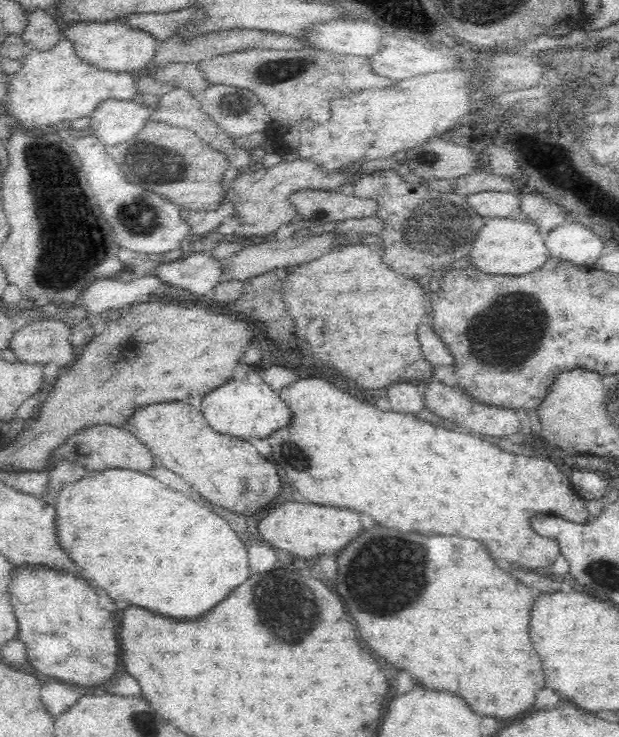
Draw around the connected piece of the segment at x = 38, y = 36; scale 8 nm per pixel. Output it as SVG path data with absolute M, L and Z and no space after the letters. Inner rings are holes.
M36 9L27 12L27 23L21 37L28 50L50 50L62 38L62 30L54 14Z

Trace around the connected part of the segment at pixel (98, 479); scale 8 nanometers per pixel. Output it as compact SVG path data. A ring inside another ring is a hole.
M112 468L94 474L90 472L86 478L66 484L58 496L55 525L58 544L74 561L80 578L106 590L112 600L148 608L170 618L192 620L206 614L251 577L247 542L236 536L224 518L214 514L208 506L174 492L160 480L136 470Z

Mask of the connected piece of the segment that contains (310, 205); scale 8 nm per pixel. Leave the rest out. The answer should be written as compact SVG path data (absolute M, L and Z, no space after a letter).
M299 190L289 196L289 202L292 203L296 214L302 218L288 224L288 228L294 228L294 232L302 228L313 229L336 220L368 218L378 212L376 200L336 194L336 190Z

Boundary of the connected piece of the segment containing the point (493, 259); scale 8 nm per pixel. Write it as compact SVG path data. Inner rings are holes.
M485 218L483 227L475 235L474 242L471 244L469 259L473 268L486 274L522 276L522 274L538 270L550 258L544 240L545 238L539 233L538 227L527 218Z

